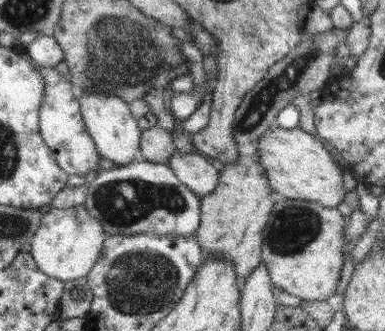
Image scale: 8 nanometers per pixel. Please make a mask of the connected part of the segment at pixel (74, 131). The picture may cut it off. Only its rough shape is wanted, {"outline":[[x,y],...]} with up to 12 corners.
{"outline":[[37,66],[45,83],[41,137],[57,165],[85,178],[99,165],[77,93],[57,69]]}

